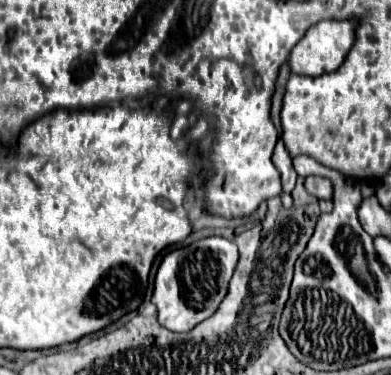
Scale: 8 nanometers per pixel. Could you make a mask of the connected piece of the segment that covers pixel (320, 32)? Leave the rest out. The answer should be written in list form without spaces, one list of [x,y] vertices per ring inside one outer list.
[[[323,20],[323,22],[315,24],[315,26],[311,26],[289,54],[291,72],[299,74],[299,76],[321,76],[325,72],[337,70],[343,64],[347,52],[351,50],[353,38],[355,38],[353,20],[345,20],[345,22]]]

